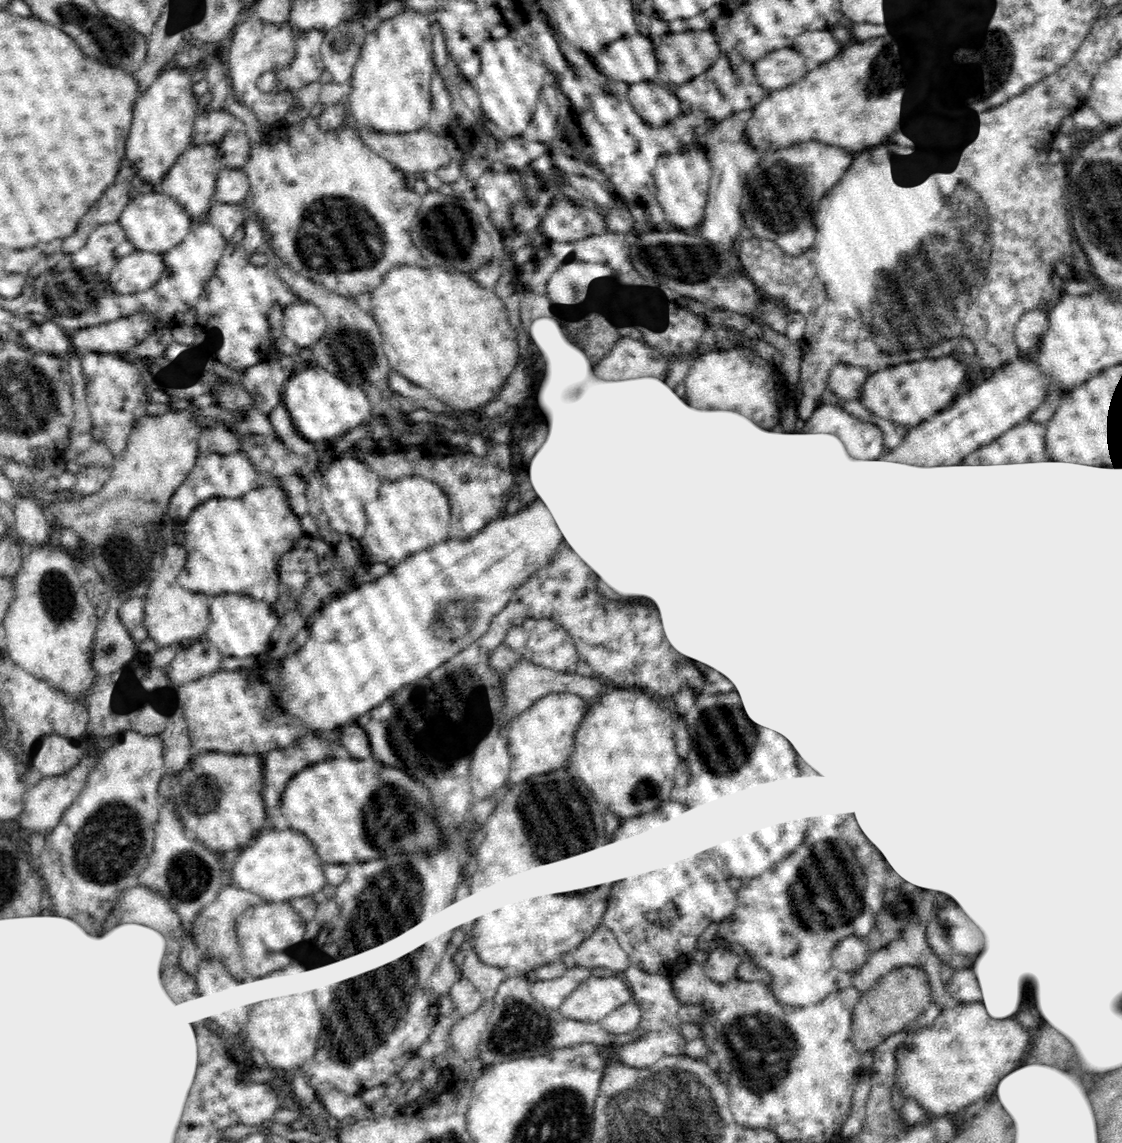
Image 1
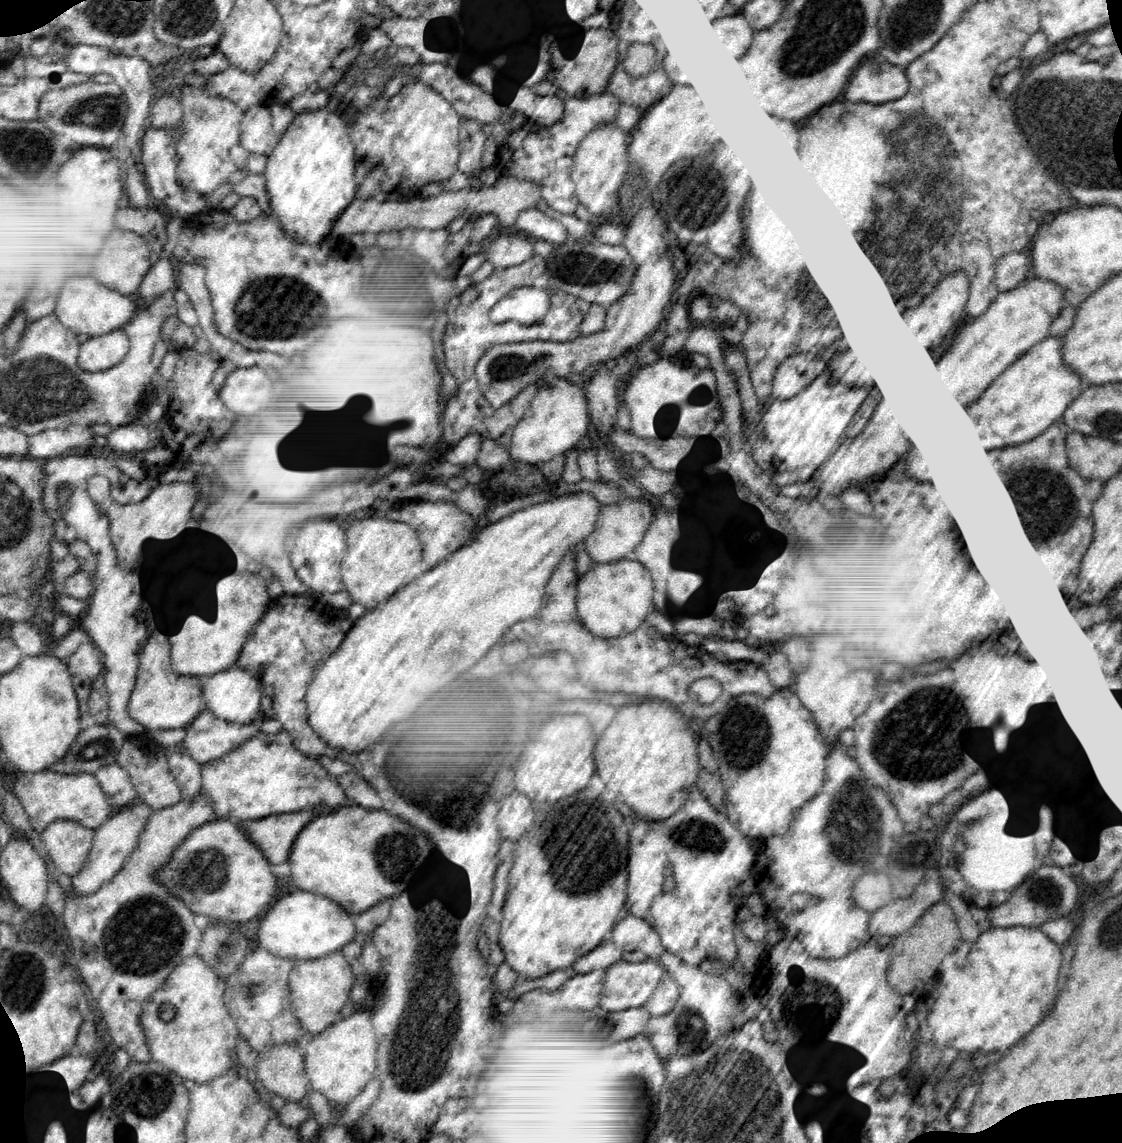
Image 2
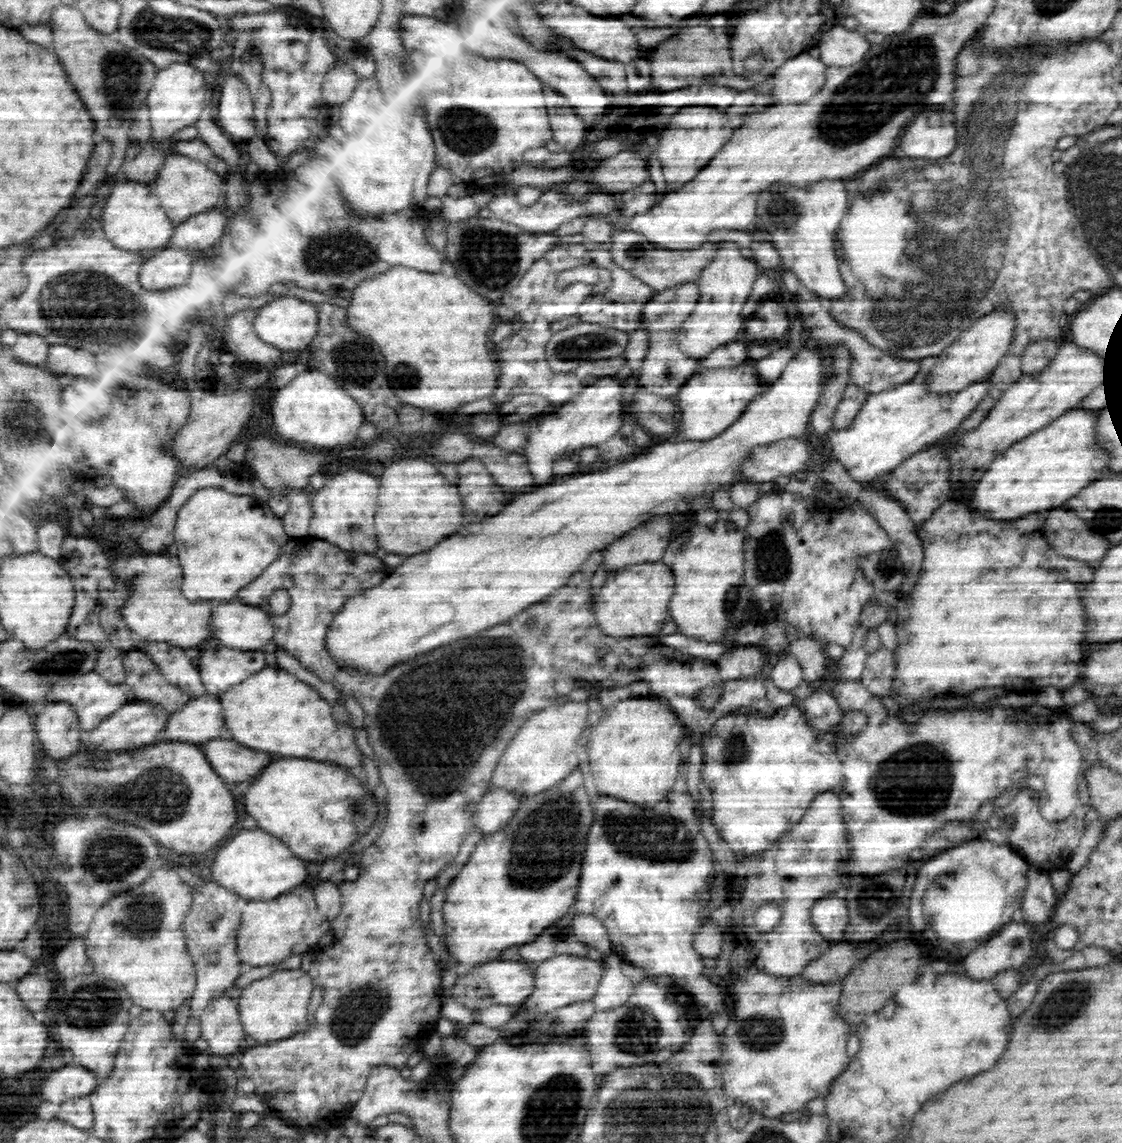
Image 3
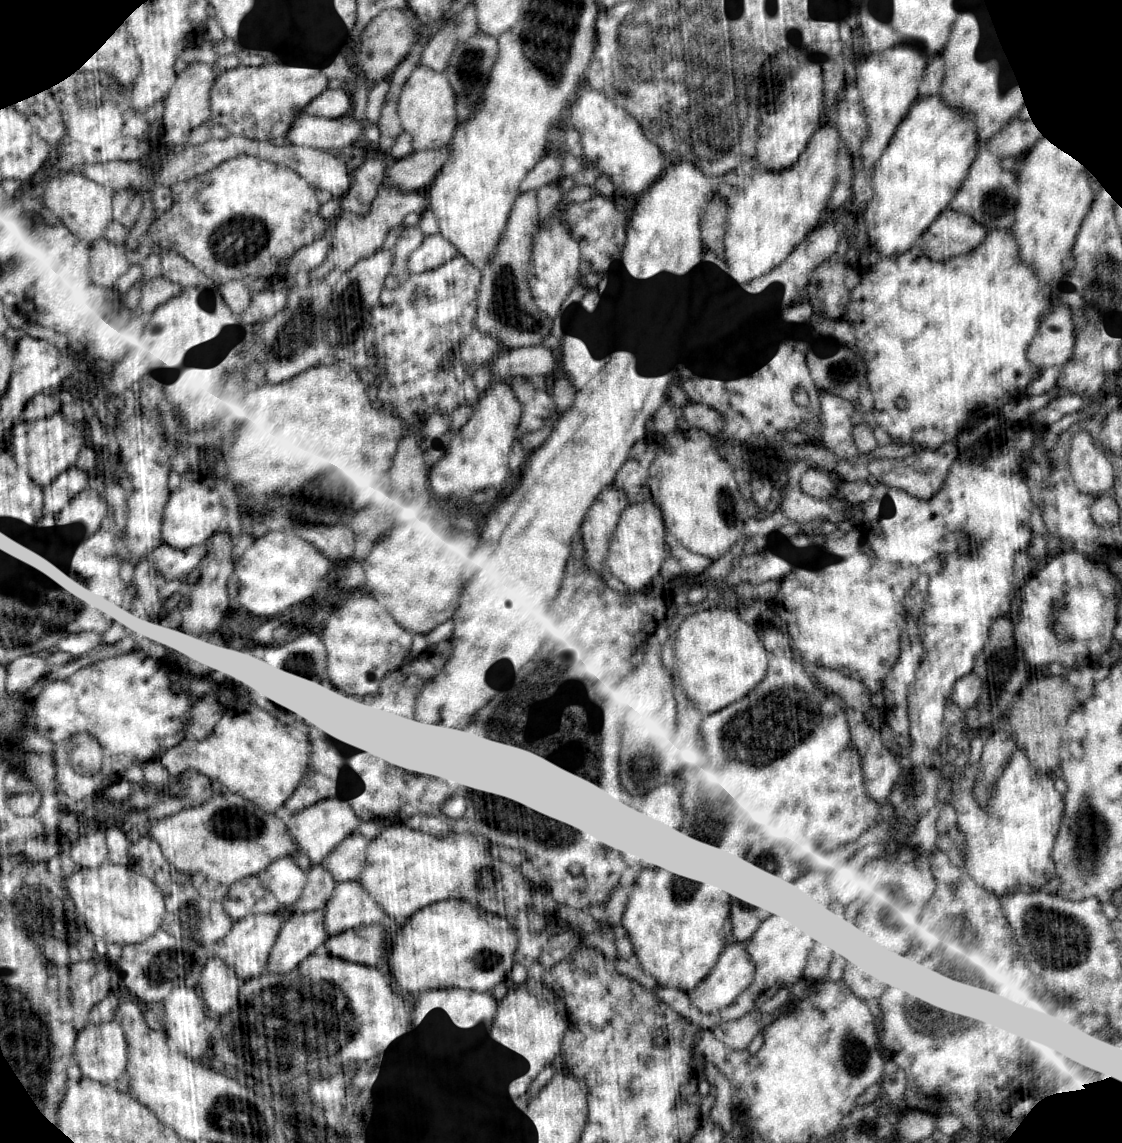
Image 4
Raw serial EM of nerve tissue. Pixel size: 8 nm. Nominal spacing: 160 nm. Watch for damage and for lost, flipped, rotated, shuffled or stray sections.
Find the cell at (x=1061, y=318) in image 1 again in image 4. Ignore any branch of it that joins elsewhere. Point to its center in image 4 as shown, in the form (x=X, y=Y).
(x=919, y=7)

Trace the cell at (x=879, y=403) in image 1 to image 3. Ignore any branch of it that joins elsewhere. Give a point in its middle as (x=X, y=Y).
(x=974, y=356)

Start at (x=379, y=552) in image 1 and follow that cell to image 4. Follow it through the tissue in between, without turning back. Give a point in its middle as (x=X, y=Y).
(x=410, y=570)

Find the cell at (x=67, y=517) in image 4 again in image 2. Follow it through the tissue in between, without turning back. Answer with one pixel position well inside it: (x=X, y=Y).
(x=98, y=353)

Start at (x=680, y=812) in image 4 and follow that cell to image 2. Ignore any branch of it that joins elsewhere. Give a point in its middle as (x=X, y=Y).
(x=516, y=816)

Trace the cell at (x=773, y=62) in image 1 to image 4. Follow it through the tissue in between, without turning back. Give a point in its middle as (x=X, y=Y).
(x=499, y=8)

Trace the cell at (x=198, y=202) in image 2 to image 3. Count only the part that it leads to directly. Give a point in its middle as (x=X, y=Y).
(x=235, y=115)

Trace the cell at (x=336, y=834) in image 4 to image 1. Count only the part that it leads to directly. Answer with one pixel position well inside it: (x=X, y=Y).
(x=240, y=626)

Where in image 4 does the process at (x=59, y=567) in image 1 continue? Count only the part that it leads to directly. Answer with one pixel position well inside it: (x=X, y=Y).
(x=114, y=904)

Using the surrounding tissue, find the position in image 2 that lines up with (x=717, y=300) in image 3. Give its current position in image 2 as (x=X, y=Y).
(x=642, y=300)

